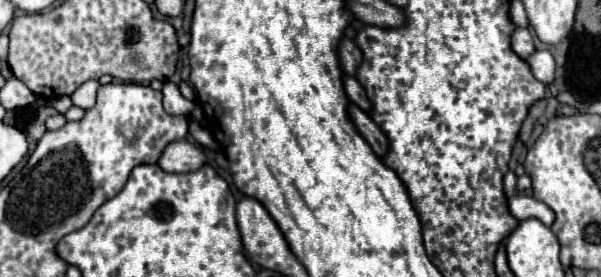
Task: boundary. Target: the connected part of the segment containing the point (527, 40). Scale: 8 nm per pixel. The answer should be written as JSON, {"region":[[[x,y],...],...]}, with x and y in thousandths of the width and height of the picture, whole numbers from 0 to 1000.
{"region":[[[859,97],[849,126],[849,155],[852,155],[852,184],[865,206],[875,213],[889,191],[889,155],[885,155],[885,126],[875,97]]]}

